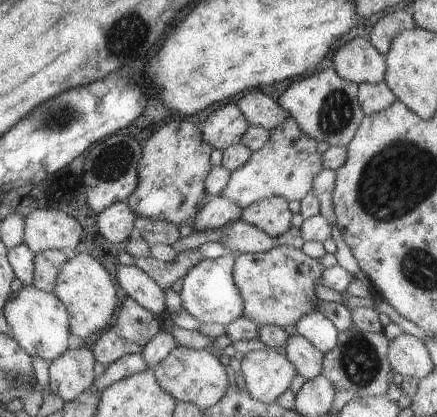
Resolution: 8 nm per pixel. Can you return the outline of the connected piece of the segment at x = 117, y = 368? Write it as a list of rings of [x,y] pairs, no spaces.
[[[141,352],[136,354],[125,354],[118,360],[115,360],[113,364],[109,364],[105,367],[105,371],[101,376],[97,376],[90,388],[102,392],[105,388],[119,381],[121,378],[132,376],[133,374],[146,371],[147,364],[141,356]]]

